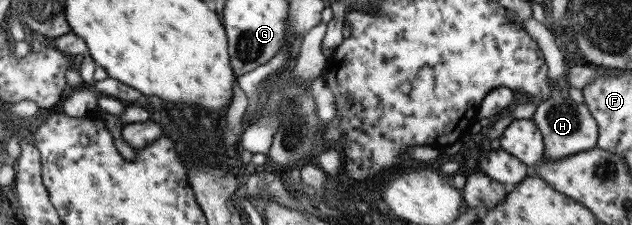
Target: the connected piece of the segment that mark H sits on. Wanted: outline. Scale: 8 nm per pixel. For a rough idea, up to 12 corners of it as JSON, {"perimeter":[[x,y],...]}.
{"perimeter":[[552,96],[531,120],[543,159],[558,161],[597,146],[585,103]]}

